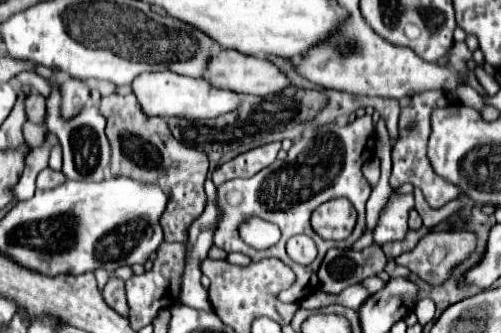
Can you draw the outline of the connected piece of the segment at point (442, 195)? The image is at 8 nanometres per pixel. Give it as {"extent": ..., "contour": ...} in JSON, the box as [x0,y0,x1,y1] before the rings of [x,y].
{"extent":[391,93,461,209],"contour":[[[419,93],[419,97],[411,97],[407,101],[407,105],[401,109],[399,115],[399,141],[393,147],[393,173],[391,173],[391,187],[397,189],[403,183],[411,183],[413,187],[419,187],[425,195],[425,201],[439,209],[445,203],[453,201],[461,191],[459,187],[455,187],[453,183],[441,179],[439,175],[433,173],[431,163],[427,159],[427,139],[431,133],[431,125],[429,125],[429,115],[435,107],[445,107],[447,105],[447,97],[445,93]]]}

